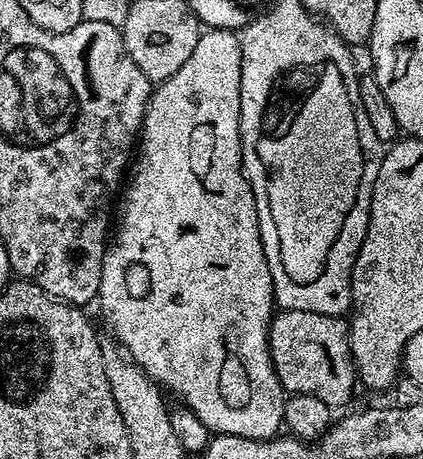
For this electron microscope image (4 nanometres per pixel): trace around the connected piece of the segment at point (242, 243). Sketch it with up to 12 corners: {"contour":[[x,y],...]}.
{"contour":[[241,39],[150,93],[99,303],[213,434],[283,424]]}

